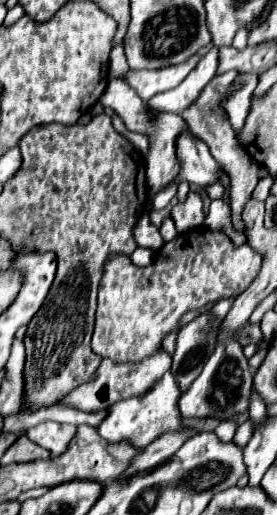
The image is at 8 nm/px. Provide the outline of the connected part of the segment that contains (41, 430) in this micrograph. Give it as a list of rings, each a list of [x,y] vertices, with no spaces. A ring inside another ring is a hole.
[[[43,422],[35,428],[27,430],[27,438],[35,444],[39,444],[41,448],[51,452],[51,460],[59,458],[61,454],[67,452],[69,442],[75,438],[77,428],[75,426],[63,426],[57,422]]]

